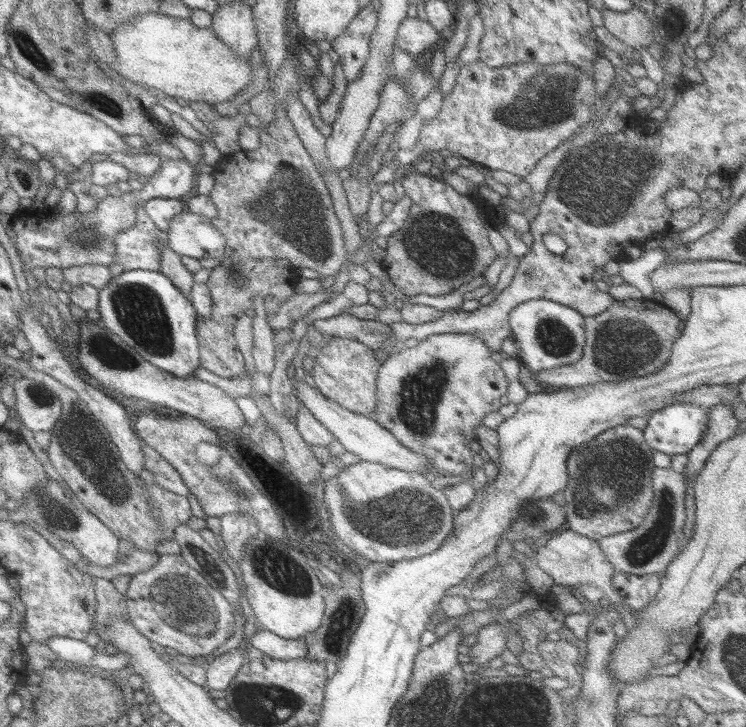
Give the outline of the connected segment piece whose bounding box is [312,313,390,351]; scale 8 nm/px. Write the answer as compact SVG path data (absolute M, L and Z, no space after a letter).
M348 313L314 320L312 324L322 334L358 340L373 351L390 338L389 325L382 324L376 319L360 319Z

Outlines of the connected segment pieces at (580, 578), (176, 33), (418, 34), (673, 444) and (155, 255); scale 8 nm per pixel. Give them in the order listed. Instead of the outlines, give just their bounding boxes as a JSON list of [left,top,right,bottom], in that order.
[[534,528,625,608],[112,13,252,104],[395,16,442,56],[643,404,708,456],[114,206,168,272]]

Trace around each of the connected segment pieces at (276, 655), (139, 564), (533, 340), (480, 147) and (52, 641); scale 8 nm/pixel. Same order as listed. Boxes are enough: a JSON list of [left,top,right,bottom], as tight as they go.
[[249,629,307,660],[72,549,159,580],[508,299,585,373],[397,60,596,180],[45,636,101,668]]

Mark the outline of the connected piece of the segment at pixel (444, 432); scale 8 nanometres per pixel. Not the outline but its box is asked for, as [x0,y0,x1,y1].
[370,333,508,482]

